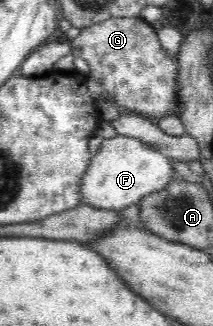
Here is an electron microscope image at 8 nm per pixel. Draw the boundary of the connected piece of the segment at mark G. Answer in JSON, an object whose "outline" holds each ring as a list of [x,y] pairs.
{"outline":[[[113,16],[102,23],[94,23],[84,27],[80,34],[70,41],[71,55],[83,59],[90,68],[89,77],[100,82],[107,94],[114,102],[125,107],[127,112],[133,111],[144,117],[163,117],[162,115],[179,117],[176,113],[175,103],[176,79],[180,73],[180,66],[175,57],[171,57],[163,50],[158,40],[156,30],[141,17]]]}

